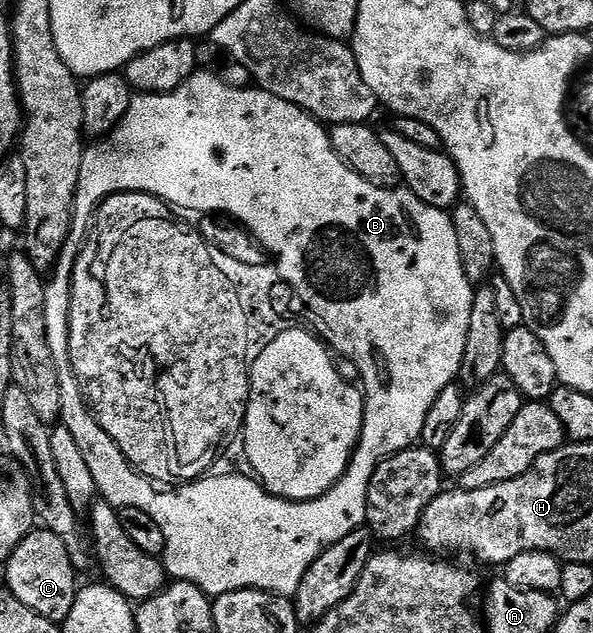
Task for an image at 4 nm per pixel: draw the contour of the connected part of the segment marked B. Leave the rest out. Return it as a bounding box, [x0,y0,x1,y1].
[45,71,476,599]

